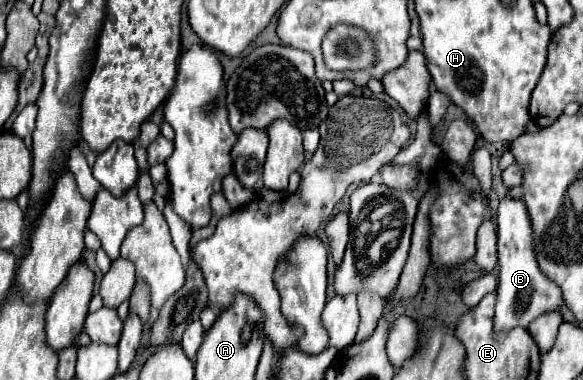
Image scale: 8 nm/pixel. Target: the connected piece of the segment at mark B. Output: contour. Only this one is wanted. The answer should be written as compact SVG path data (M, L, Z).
M505 196L497 208L497 250L499 250L499 288L495 306L495 328L507 332L515 326L529 326L537 316L559 310L561 290L539 268L533 252L533 232L523 200Z

